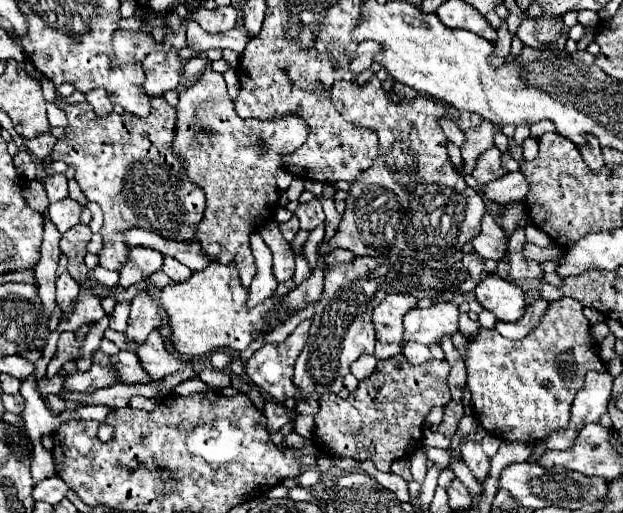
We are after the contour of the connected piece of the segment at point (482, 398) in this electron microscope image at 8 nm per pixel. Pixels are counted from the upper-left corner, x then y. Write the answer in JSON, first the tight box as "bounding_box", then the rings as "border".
{"bounding_box":[461,298,605,444],"border":[[[561,298],[549,302],[545,316],[541,316],[539,326],[529,332],[523,340],[507,340],[497,330],[481,328],[477,336],[471,338],[469,350],[461,352],[467,366],[467,384],[471,388],[473,406],[479,416],[481,426],[503,440],[517,440],[533,444],[545,440],[551,432],[565,428],[569,424],[569,408],[583,386],[583,378],[589,370],[605,370],[605,365],[597,355],[597,344],[589,332],[589,320],[583,316],[583,306],[573,298]]]}

